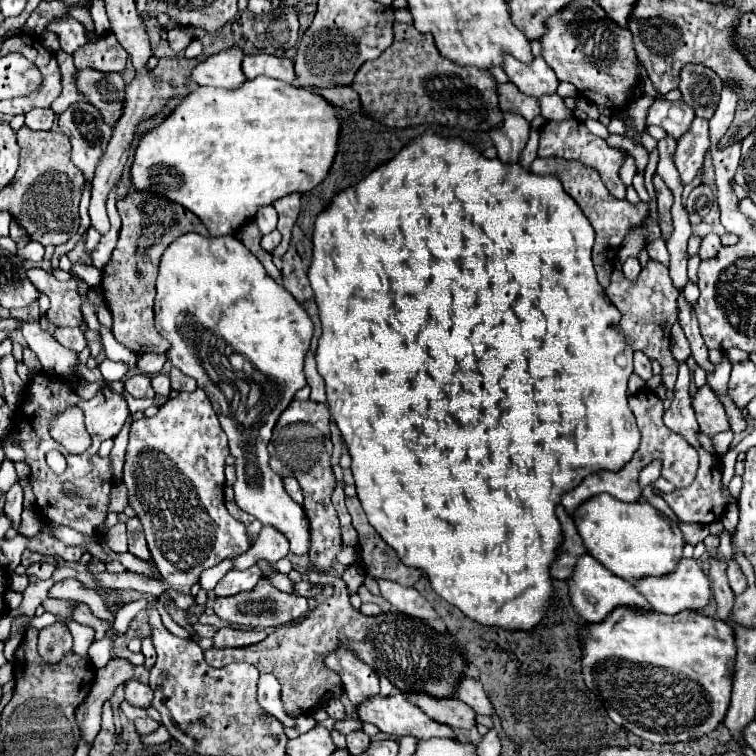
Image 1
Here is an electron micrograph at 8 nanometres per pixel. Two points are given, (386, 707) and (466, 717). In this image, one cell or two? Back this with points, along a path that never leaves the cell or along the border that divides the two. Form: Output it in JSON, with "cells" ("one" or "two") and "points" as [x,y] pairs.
{"cells":"two","points":[[404,694],[410,702],[419,706],[432,720],[447,724],[460,733]]}

